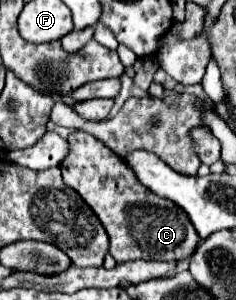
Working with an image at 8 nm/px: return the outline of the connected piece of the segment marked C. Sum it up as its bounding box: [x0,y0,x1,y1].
[61,131,199,263]

